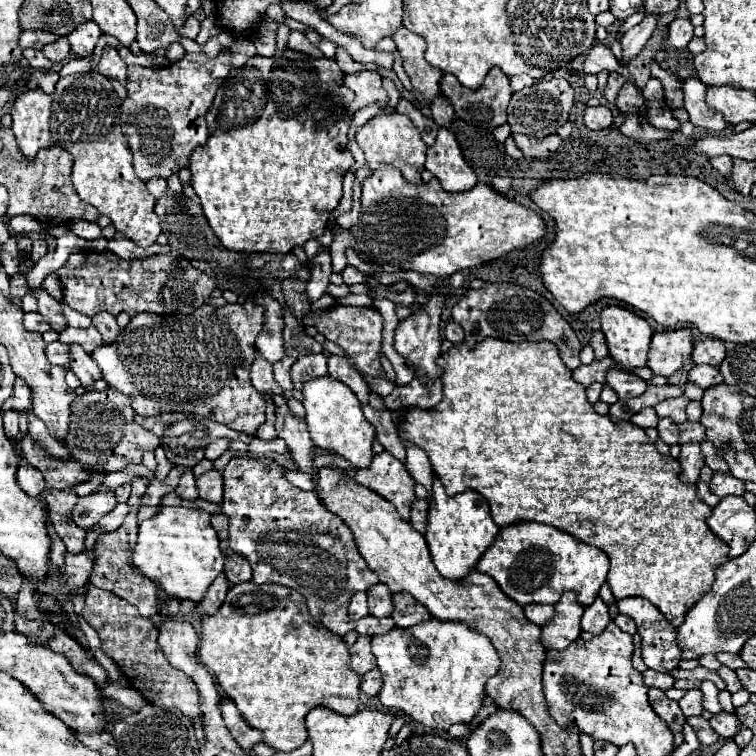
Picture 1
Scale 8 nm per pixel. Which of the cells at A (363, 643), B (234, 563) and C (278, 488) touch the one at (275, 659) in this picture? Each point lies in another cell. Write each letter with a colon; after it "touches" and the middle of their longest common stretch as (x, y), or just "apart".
A: touches (349, 663)
B: touches (240, 582)
C: touches (305, 602)

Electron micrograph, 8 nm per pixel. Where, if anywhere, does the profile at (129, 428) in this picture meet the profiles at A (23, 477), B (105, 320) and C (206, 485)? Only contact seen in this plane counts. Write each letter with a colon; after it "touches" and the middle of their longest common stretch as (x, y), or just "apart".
A: touches (38, 469)
B: apart
C: apart

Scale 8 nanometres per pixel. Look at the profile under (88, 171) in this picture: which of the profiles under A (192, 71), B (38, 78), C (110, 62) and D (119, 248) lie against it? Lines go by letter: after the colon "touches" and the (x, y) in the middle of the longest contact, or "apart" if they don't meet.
A: touches (128, 144)
B: touches (55, 85)
C: touches (103, 75)
D: touches (134, 242)

